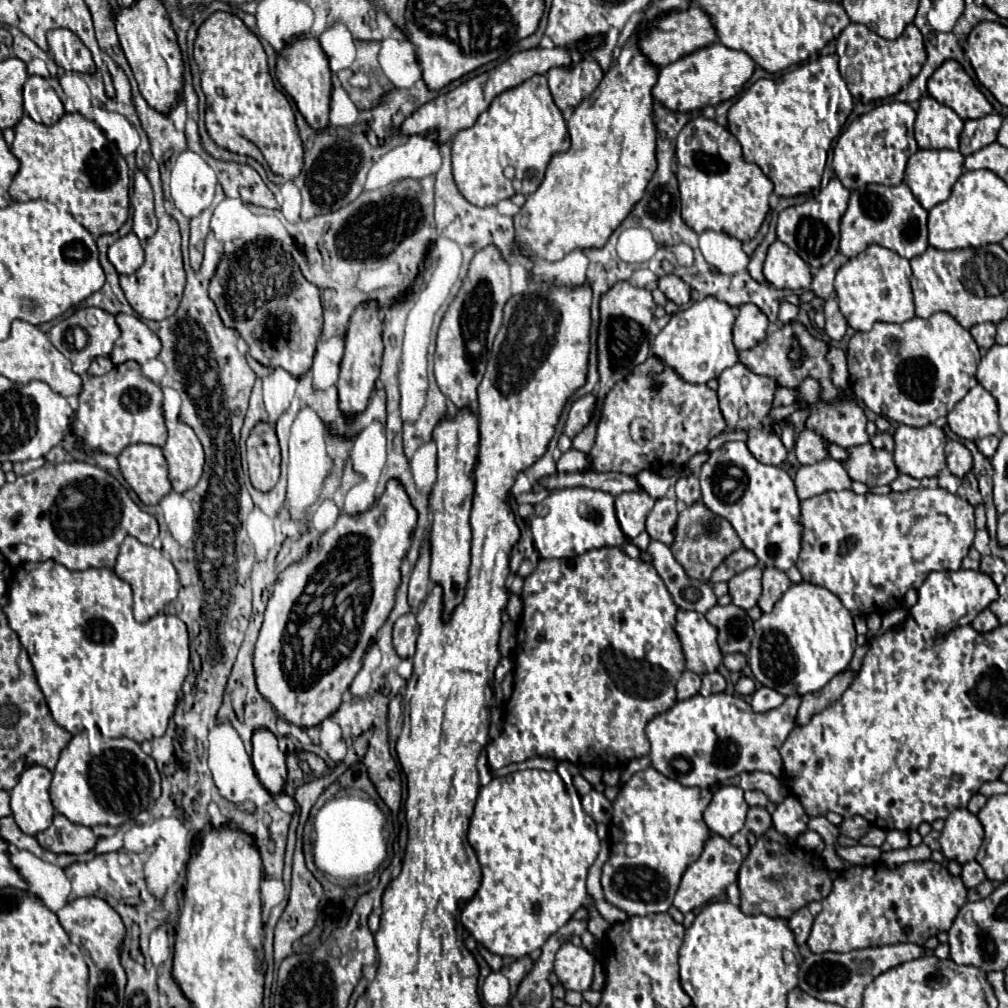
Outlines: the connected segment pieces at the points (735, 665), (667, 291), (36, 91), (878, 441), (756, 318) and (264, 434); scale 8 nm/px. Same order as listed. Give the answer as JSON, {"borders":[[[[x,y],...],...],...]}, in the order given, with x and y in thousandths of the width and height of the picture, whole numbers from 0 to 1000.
{"borders":[[[[736,648],[718,650],[718,662],[722,666],[734,666],[738,660],[740,660],[740,650],[736,650]]],[[[659,273],[653,277],[653,287],[671,303],[681,303],[685,299],[685,285],[673,273]]],[[[28,76],[23,86],[24,110],[37,122],[54,124],[62,114],[63,106],[56,90],[42,76]]],[[[869,430],[869,432],[863,436],[863,439],[865,439],[867,445],[879,445],[879,447],[885,447],[885,445],[887,445],[885,432],[881,432],[881,430]]],[[[746,301],[732,305],[732,314],[728,320],[728,342],[732,348],[746,346],[758,338],[762,326],[762,314]]],[[[256,420],[246,438],[246,465],[252,485],[266,489],[272,485],[278,473],[278,443],[272,424],[266,420]]]]}

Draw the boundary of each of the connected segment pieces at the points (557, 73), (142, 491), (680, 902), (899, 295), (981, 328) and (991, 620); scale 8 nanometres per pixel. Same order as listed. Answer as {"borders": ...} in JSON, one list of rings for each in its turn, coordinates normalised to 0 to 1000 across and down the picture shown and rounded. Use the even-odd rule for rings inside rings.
{"borders":[[[[587,57],[571,61],[565,68],[546,68],[544,82],[550,102],[556,110],[569,108],[571,104],[575,104],[575,100],[579,100],[579,96],[587,94],[587,90],[595,84],[597,76],[599,72]]],[[[129,441],[119,449],[117,459],[125,479],[143,501],[157,501],[159,495],[171,487],[167,477],[167,461],[163,461],[159,443]]],[[[706,828],[700,834],[694,852],[688,854],[681,862],[681,866],[677,868],[677,876],[675,876],[673,886],[669,890],[669,900],[675,902],[677,906],[683,906],[683,904],[687,904],[690,900],[696,900],[696,898],[704,896],[708,890],[714,890],[720,884],[720,880],[730,874],[734,858],[736,858],[734,842],[730,838],[726,838],[722,832],[718,832],[714,828]]],[[[863,243],[853,253],[841,257],[841,261],[831,267],[827,281],[833,309],[839,314],[841,322],[847,328],[863,328],[863,324],[869,318],[897,320],[907,316],[909,313],[905,299],[903,272],[902,258],[895,257],[891,251],[875,243]]],[[[972,320],[972,322],[966,322],[962,326],[966,338],[970,340],[970,344],[976,344],[976,346],[982,346],[986,342],[986,334],[988,334],[988,322],[986,320]]],[[[976,604],[966,616],[964,616],[964,622],[972,628],[980,628],[980,626],[986,626],[990,622],[990,614],[986,612],[986,608],[982,604]]]]}

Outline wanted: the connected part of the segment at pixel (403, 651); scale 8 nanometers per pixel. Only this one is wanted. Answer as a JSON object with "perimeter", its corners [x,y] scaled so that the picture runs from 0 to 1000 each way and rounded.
{"perimeter":[[[403,608],[391,618],[391,644],[397,652],[405,652],[405,654],[409,652],[413,644],[415,628],[417,628],[417,620],[411,608]]]}

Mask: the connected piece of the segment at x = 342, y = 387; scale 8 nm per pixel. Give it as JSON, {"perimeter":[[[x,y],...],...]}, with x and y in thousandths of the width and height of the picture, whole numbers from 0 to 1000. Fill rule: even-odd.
{"perimeter":[[[361,301],[357,303],[349,316],[347,324],[343,328],[343,344],[341,344],[341,356],[337,362],[337,374],[335,374],[335,398],[337,398],[337,408],[349,416],[351,412],[359,410],[369,394],[371,388],[371,378],[375,376],[377,362],[379,362],[379,318],[375,313],[375,307],[371,301]]]}

